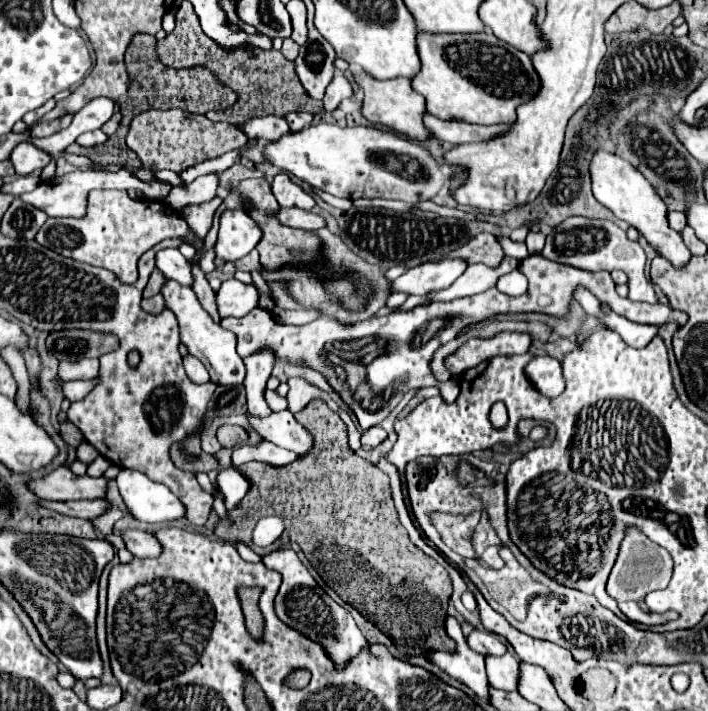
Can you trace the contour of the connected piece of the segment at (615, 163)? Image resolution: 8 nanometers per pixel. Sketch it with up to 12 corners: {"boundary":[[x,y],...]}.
{"boundary":[[599,148],[593,196],[677,268],[691,258],[649,180]]}

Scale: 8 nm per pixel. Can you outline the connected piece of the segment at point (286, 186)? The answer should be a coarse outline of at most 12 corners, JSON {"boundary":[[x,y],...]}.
{"boundary":[[289,174],[273,178],[281,206],[313,210],[315,200]]}

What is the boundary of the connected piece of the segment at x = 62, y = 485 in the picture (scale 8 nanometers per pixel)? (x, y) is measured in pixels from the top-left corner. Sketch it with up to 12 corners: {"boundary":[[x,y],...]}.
{"boundary":[[67,466],[27,482],[43,500],[105,498],[107,478],[75,476]]}

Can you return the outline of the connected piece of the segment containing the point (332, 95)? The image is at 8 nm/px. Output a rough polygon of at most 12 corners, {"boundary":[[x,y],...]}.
{"boundary":[[337,74],[327,86],[323,110],[331,112],[353,90],[345,76]]}

